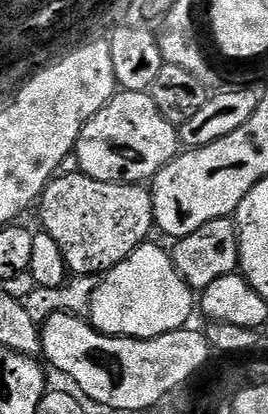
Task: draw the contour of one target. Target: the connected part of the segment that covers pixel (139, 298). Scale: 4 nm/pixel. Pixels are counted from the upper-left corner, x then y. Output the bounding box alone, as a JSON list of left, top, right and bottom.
[87,240,195,338]

